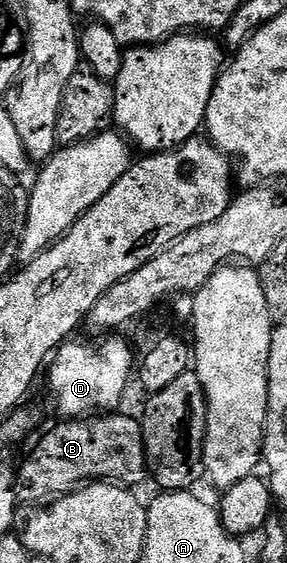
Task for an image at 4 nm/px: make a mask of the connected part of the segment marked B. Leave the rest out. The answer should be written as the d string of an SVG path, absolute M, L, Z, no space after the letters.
M114 411L108 415L94 415L84 419L65 419L57 425L30 453L17 473L17 499L22 506L41 507L59 497L75 492L90 483L120 483L126 487L137 487L147 477L145 459L145 431L140 420L124 417L124 412Z

